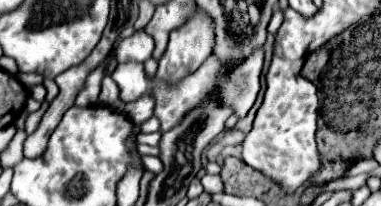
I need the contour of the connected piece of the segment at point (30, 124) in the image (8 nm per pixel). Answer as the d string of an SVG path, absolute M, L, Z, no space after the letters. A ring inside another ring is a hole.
M45 100L42 102L41 107L38 111L29 114L25 122L25 130L27 134L31 134L37 129L40 120L48 106L49 103Z

